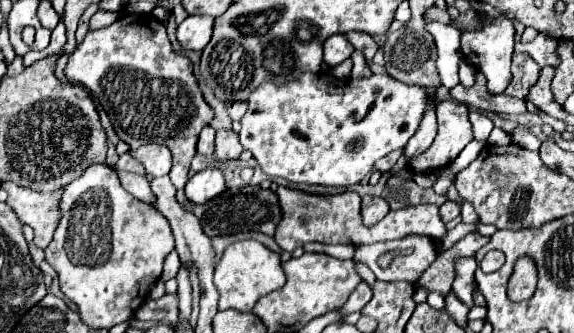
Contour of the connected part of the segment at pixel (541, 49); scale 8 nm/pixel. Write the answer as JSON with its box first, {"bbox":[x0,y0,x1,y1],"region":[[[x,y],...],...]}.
{"bbox":[514,34,558,66],"region":[[[538,34],[532,42],[522,44],[518,42],[514,46],[514,54],[526,53],[532,54],[532,58],[540,64],[540,66],[556,66],[558,64],[558,56],[556,56],[556,44],[558,40],[548,36],[548,34]]]}

